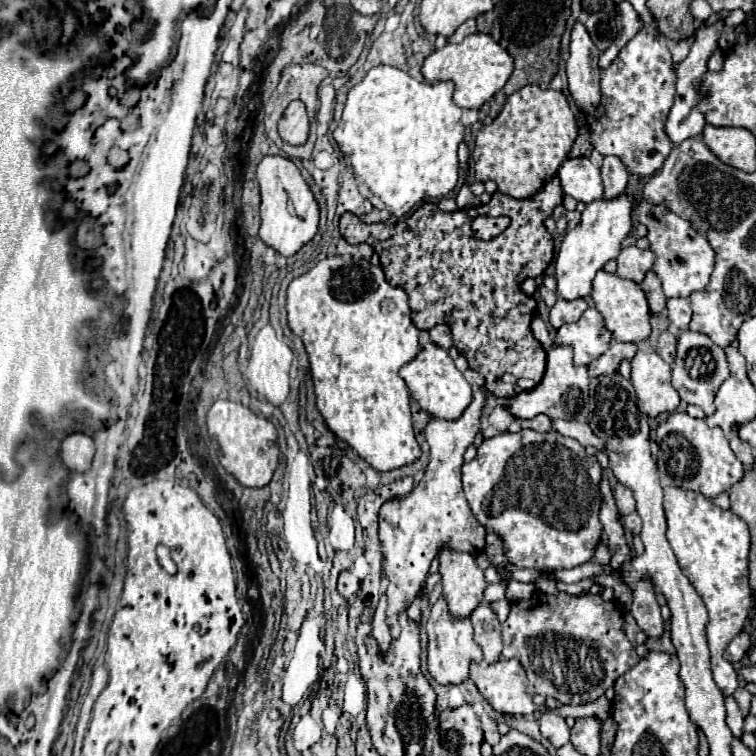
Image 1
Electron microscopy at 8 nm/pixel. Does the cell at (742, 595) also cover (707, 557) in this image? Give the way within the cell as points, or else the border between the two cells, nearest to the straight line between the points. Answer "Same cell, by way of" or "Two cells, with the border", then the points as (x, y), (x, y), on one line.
Same cell, by way of (735, 594)

